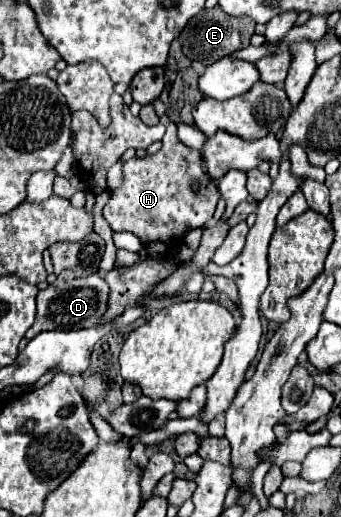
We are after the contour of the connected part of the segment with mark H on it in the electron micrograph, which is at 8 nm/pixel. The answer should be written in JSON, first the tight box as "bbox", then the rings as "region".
{"bbox":[102,122,220,248],"region":[[[174,122],[166,126],[162,148],[156,154],[126,160],[122,164],[122,174],[124,180],[120,188],[112,190],[110,200],[102,208],[102,216],[112,232],[132,232],[144,246],[160,240],[168,248],[174,248],[188,230],[204,228],[214,216],[220,198],[218,188],[202,172],[200,154],[178,140]]]}

